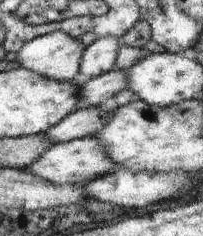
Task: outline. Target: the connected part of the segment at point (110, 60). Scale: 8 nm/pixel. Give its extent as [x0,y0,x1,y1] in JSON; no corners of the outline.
[80,38,120,79]

